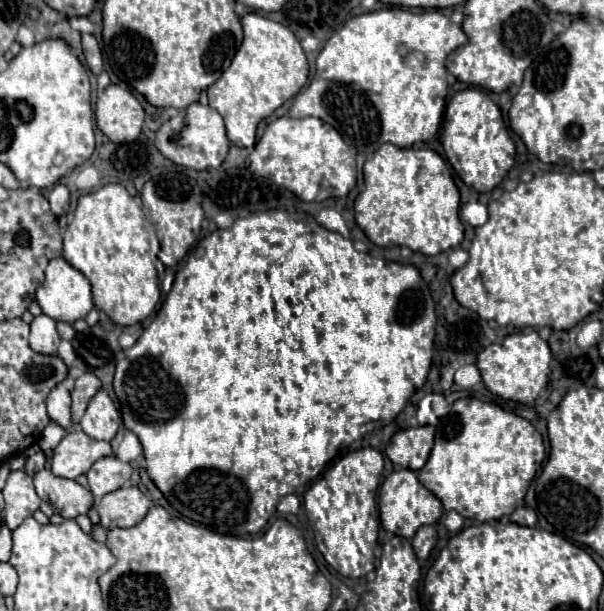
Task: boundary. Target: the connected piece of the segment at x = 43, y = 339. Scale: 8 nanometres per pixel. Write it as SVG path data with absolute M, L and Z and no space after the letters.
M46 314L36 316L30 324L30 348L40 354L56 354L58 344L60 336L56 332L56 322Z

